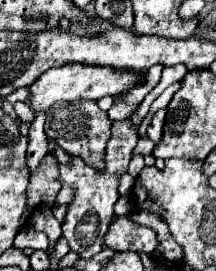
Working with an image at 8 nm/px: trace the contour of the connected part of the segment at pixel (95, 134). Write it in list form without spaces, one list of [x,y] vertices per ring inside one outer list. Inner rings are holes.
[[[74,100],[70,104],[56,104],[46,112],[46,134],[58,146],[62,146],[70,156],[80,156],[86,164],[102,168],[104,164],[104,146],[110,138],[110,124],[106,112],[102,112],[96,102]]]

